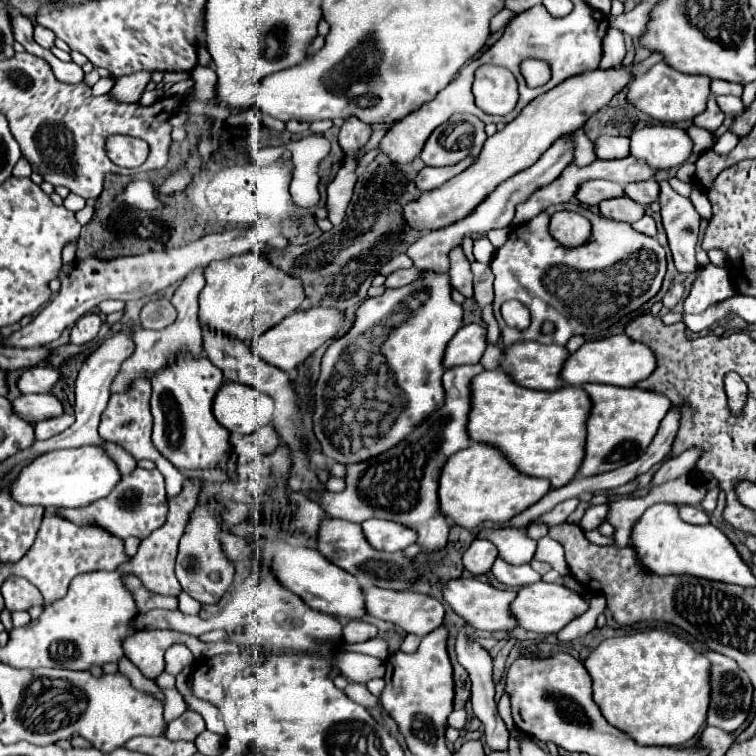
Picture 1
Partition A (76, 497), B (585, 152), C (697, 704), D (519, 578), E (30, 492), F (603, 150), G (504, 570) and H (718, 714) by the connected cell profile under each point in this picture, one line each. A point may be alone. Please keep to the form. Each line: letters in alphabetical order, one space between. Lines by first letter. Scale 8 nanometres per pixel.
A E
B
C
D G
F
H

